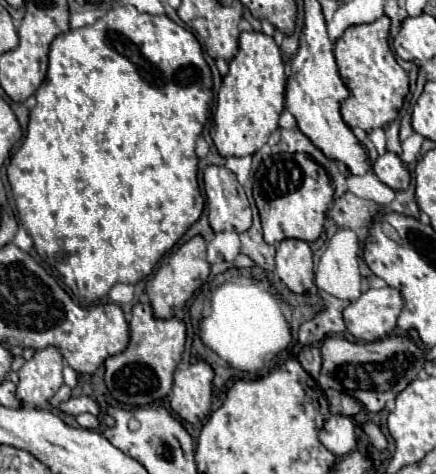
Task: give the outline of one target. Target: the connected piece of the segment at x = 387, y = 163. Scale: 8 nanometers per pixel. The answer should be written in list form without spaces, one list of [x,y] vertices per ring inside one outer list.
[[[386,152],[378,156],[372,168],[374,168],[374,174],[392,190],[404,190],[410,184],[410,174],[402,164],[400,156],[394,152]]]

